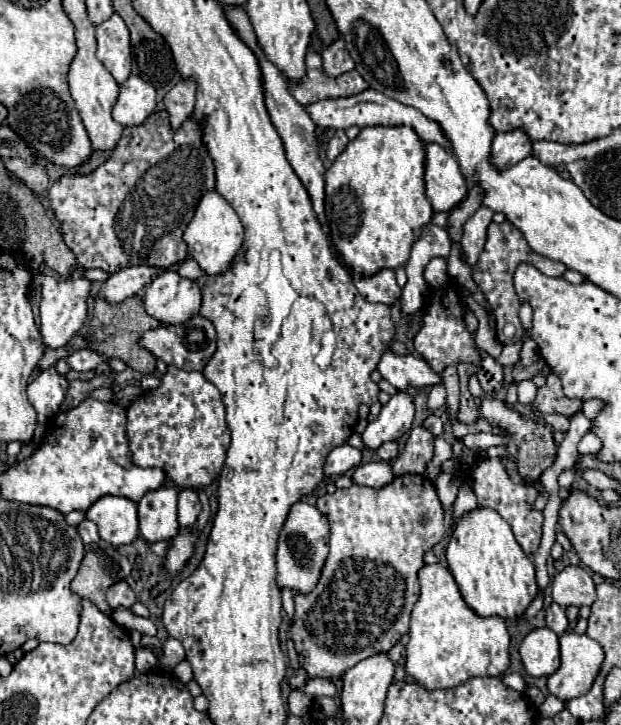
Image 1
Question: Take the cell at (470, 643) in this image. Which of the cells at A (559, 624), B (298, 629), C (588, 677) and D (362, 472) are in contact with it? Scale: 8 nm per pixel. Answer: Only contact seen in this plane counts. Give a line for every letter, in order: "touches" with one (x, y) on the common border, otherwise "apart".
A: apart
B: touches (417, 598)
C: apart
D: apart

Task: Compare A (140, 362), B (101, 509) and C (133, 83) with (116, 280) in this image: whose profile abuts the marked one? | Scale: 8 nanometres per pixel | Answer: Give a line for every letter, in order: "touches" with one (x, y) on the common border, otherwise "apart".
A: touches (117, 302)
B: apart
C: apart

